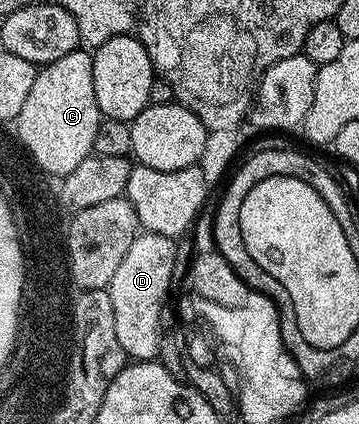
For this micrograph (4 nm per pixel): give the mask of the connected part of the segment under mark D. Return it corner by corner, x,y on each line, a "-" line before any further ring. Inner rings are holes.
143,231
128,246
128,254
112,274
109,294
112,318
116,318
116,338
131,361
152,360
158,354
160,310
167,307
166,295
172,291
172,262
176,262
175,241
164,234

